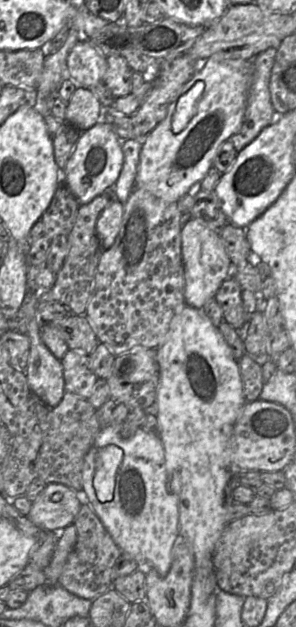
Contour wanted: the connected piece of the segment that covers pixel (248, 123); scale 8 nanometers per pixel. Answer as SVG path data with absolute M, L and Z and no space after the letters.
M274 47L268 48L253 59L253 72L242 126L227 140L237 152L249 145L278 116L271 103L269 91L276 51Z

